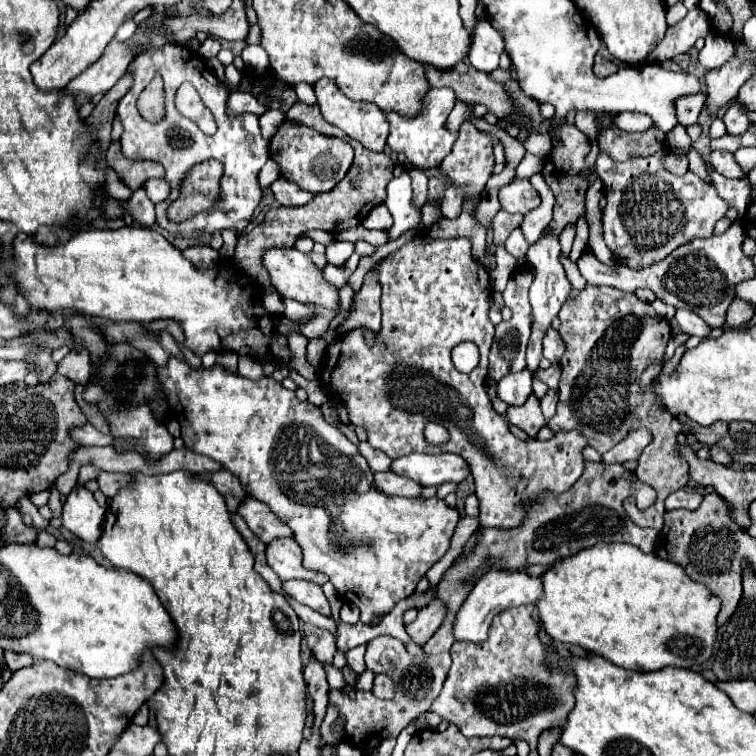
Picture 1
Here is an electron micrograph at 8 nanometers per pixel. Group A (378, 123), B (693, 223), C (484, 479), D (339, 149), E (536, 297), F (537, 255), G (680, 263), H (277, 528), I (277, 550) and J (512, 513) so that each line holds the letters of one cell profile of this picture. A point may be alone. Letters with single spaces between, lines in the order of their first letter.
A
B
C J
D
E F
G
H
I

